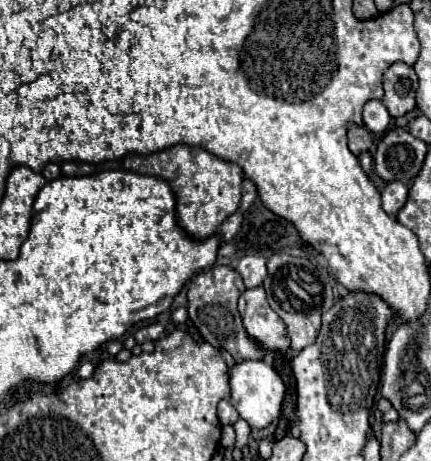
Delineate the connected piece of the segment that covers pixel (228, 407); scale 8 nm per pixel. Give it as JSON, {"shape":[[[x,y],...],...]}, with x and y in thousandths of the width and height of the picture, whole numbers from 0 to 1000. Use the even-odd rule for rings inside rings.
{"shape":[[[513,870],[513,874],[508,874],[508,883],[503,883],[503,900],[508,900],[508,913],[513,913],[517,922],[527,922],[527,918],[545,918],[545,913],[555,909],[550,892],[541,887],[541,879],[536,879],[531,870]]]}

